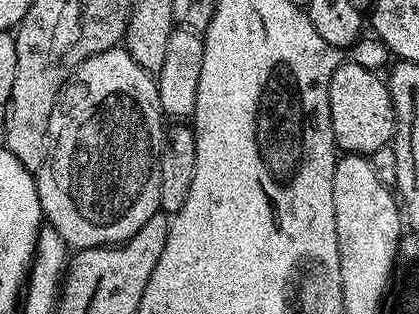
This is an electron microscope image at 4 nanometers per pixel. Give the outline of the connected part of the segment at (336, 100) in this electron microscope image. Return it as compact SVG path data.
M342 62L331 74L329 87L329 101L331 102L331 130L338 149L345 154L372 154L380 147L387 147L397 131L397 115L393 109L393 99L389 93L388 83L381 80L369 68L361 64Z

